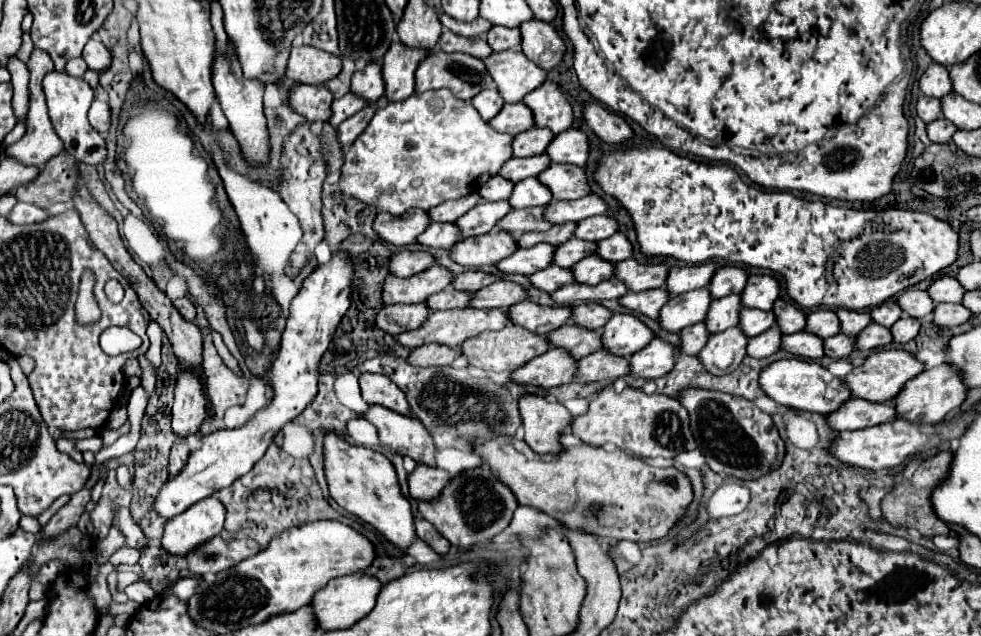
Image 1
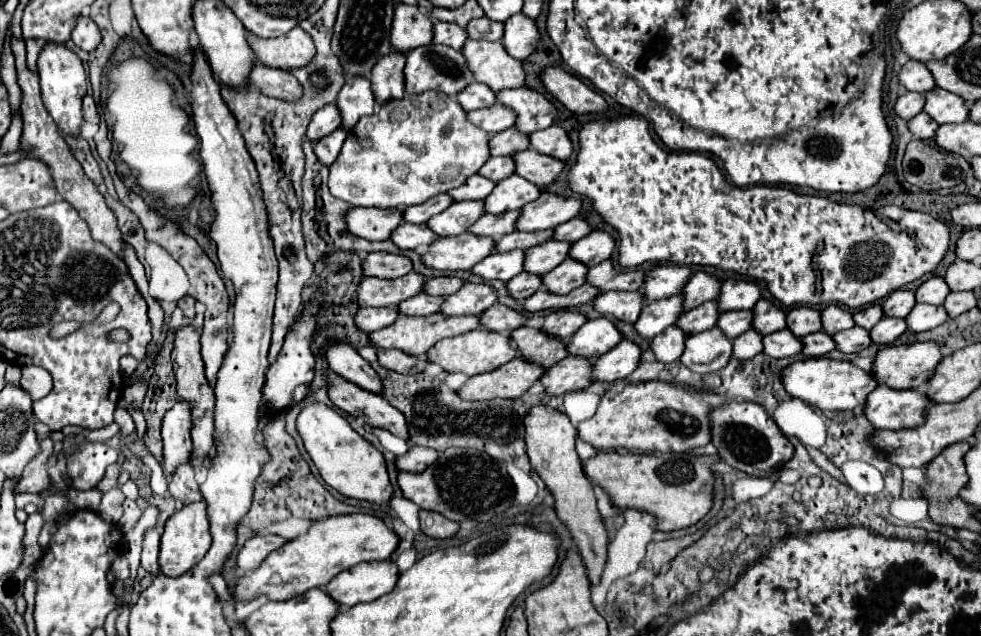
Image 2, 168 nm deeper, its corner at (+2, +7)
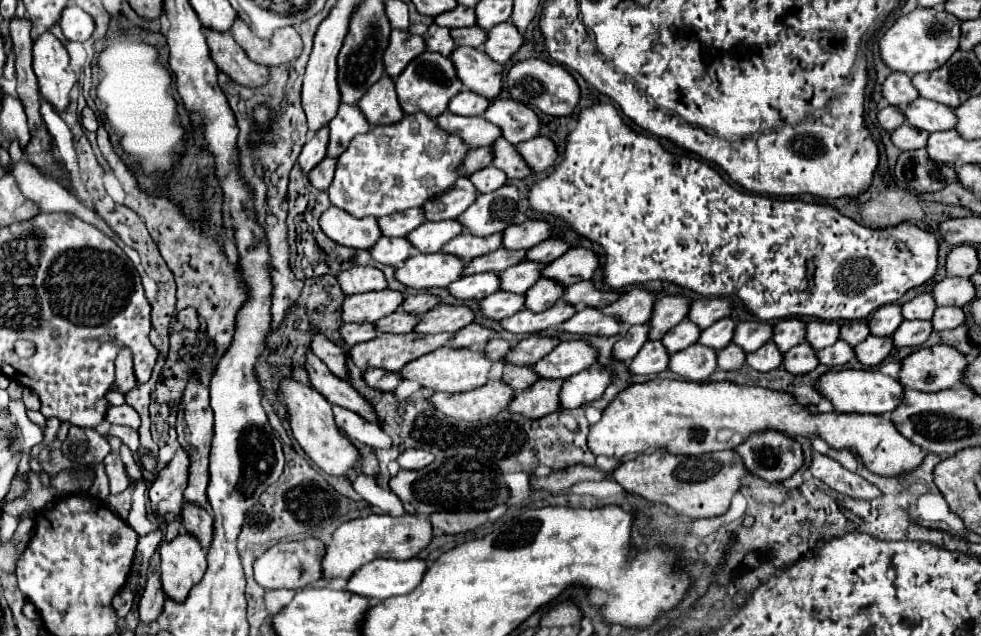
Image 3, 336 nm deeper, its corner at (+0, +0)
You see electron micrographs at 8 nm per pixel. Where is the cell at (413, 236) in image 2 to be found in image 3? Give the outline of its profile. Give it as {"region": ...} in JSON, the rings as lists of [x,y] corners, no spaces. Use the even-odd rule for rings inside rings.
{"region":[[[378,238],[378,244],[374,244],[374,248],[368,248],[372,260],[394,268],[402,266],[412,250],[414,248],[410,242],[406,242],[406,238]]]}

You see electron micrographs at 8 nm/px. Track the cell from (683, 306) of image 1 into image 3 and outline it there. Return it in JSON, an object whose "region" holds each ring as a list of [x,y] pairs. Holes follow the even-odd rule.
{"region":[[[648,324],[630,326],[628,332],[614,344],[612,358],[618,362],[630,362],[634,354],[642,348],[642,344],[648,340]]]}

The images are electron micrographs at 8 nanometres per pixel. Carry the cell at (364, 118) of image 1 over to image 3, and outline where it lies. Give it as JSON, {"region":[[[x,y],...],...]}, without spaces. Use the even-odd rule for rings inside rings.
{"region":[[[324,158],[310,174],[308,180],[314,188],[318,190],[328,190],[332,178],[334,178],[334,168],[336,168],[336,160],[334,158]]]}

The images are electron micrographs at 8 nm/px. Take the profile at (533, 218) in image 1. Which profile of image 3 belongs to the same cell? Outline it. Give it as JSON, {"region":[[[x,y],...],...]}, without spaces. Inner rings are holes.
{"region":[[[462,232],[454,240],[444,244],[440,252],[458,256],[460,260],[470,262],[472,258],[484,256],[486,252],[494,252],[500,246],[502,246],[502,234],[492,234],[492,236],[486,236],[486,238],[478,238],[478,236],[470,236],[468,232]]]}

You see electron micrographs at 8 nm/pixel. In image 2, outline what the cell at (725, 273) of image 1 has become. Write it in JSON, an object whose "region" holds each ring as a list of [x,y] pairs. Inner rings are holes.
{"region":[[[696,271],[688,283],[682,289],[686,301],[684,307],[686,309],[694,309],[696,305],[716,299],[720,295],[720,277],[712,275],[712,273],[704,273],[704,271]]]}

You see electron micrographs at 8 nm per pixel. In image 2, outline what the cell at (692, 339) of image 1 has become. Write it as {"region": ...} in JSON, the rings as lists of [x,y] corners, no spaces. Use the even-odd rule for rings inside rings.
{"region":[[[676,325],[664,329],[662,333],[658,333],[652,343],[650,343],[650,349],[654,351],[654,357],[656,361],[662,361],[662,363],[674,363],[682,357],[684,353],[684,341],[686,341],[686,335],[682,329],[678,329]]]}

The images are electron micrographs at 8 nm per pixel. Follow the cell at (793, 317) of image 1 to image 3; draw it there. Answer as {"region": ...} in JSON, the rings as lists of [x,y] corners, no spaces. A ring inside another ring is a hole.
{"region":[[[738,322],[734,328],[732,344],[740,346],[744,352],[754,352],[766,344],[772,336],[772,324],[768,322]]]}

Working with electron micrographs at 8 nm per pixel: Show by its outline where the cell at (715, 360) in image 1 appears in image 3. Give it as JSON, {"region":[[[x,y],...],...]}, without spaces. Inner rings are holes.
{"region":[[[692,344],[670,356],[668,370],[694,382],[704,382],[716,370],[716,352],[712,348]]]}

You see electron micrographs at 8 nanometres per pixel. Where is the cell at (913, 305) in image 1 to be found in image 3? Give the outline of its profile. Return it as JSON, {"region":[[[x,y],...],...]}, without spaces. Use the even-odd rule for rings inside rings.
{"region":[[[888,304],[878,308],[870,318],[868,318],[868,328],[872,336],[892,336],[892,332],[900,326],[902,322],[902,312],[900,304]]]}

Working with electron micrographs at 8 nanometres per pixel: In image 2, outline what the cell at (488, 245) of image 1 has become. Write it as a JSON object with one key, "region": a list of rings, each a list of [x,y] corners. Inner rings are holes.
{"region":[[[462,233],[456,237],[438,237],[426,255],[422,255],[424,263],[432,269],[440,271],[460,271],[472,269],[472,265],[480,263],[488,257],[496,247],[496,241],[490,237],[476,237],[474,233]]]}

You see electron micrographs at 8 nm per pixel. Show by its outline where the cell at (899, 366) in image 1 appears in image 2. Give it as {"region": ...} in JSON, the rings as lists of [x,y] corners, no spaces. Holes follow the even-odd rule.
{"region":[[[932,341],[910,345],[886,345],[876,353],[870,373],[872,377],[876,377],[878,385],[888,385],[890,389],[922,389],[932,377],[932,371],[942,357],[944,355],[940,353],[940,347]]]}

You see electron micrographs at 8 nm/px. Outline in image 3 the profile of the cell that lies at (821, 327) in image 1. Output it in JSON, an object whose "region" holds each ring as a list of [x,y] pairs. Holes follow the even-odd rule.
{"region":[[[790,318],[790,320],[780,320],[774,324],[774,334],[772,334],[772,342],[776,344],[776,348],[784,354],[790,348],[798,346],[800,342],[804,342],[806,338],[806,324],[798,318]]]}

